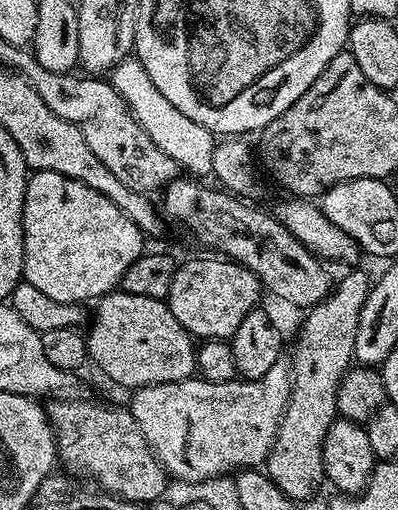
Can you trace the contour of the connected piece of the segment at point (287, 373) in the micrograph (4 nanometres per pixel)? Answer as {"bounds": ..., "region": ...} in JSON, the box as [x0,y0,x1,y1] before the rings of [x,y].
{"bounds":[128,362,292,483],"region":[[[278,362],[259,379],[235,377],[226,383],[213,383],[201,377],[191,377],[175,383],[157,383],[137,388],[128,402],[128,409],[144,433],[144,441],[154,456],[162,462],[171,480],[183,479],[186,483],[202,483],[217,475],[229,476],[243,469],[254,469],[265,464],[274,444],[278,426],[290,399],[292,371],[285,362]]]}

